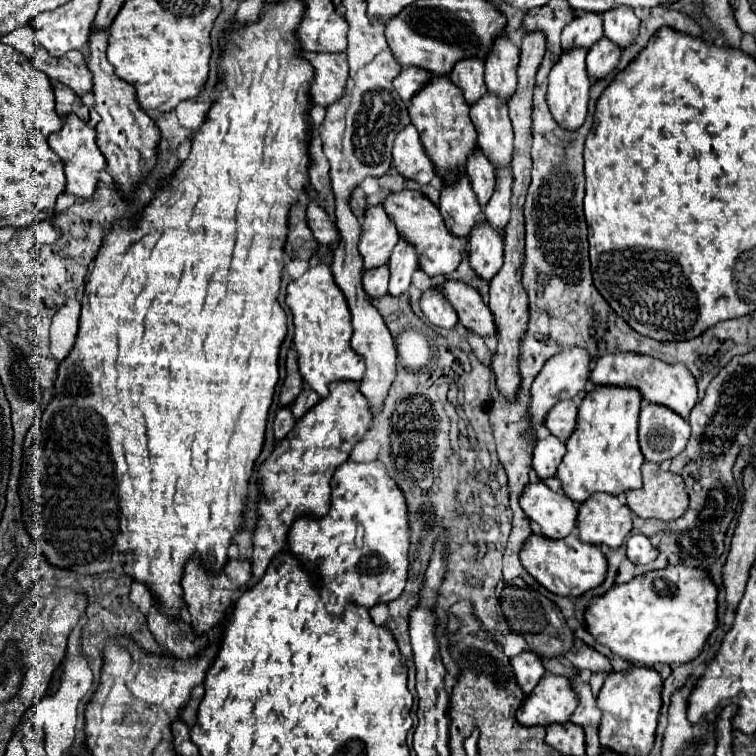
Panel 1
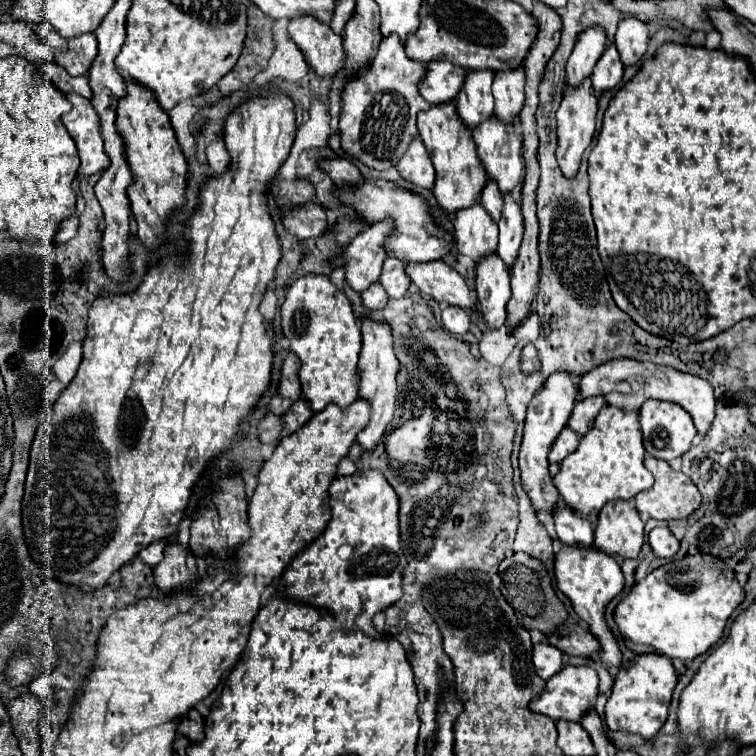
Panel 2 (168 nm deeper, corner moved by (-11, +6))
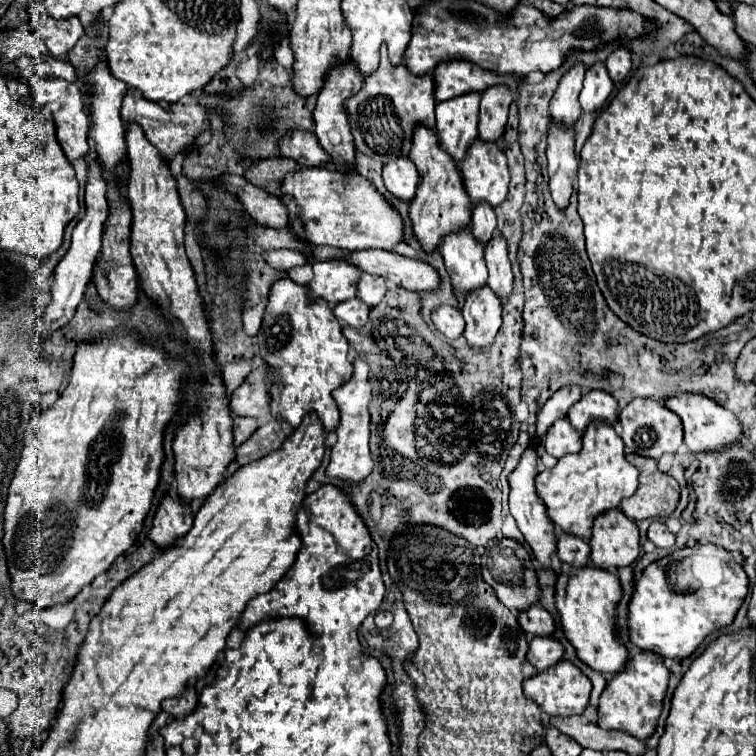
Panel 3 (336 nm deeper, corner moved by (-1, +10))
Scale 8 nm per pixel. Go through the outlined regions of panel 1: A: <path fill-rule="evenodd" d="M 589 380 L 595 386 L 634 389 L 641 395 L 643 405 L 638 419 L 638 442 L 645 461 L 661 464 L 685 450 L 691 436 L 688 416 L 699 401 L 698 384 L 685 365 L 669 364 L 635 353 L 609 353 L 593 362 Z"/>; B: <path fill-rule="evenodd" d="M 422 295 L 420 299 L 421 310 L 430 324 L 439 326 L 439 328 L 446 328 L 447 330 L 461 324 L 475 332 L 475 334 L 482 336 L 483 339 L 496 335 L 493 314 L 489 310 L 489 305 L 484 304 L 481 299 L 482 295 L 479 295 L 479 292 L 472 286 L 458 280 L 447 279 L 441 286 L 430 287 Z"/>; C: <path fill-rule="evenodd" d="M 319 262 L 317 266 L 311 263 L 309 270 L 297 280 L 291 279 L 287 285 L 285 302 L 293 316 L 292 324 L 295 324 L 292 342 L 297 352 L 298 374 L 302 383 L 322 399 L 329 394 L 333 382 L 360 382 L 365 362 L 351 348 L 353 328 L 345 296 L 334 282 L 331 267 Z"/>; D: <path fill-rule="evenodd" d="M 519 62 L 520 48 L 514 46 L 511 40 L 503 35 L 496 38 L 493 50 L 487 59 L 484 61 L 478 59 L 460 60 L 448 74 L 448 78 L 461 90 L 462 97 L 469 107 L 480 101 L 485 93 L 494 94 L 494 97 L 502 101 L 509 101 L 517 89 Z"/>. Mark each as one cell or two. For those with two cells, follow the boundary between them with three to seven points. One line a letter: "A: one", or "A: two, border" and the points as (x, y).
A: two, border (643, 403), (651, 402), (665, 405), (687, 419)
B: two, border (438, 287), (441, 295), (454, 310), (459, 323)
C: one
D: two, border (484, 61), (483, 81), (487, 92)

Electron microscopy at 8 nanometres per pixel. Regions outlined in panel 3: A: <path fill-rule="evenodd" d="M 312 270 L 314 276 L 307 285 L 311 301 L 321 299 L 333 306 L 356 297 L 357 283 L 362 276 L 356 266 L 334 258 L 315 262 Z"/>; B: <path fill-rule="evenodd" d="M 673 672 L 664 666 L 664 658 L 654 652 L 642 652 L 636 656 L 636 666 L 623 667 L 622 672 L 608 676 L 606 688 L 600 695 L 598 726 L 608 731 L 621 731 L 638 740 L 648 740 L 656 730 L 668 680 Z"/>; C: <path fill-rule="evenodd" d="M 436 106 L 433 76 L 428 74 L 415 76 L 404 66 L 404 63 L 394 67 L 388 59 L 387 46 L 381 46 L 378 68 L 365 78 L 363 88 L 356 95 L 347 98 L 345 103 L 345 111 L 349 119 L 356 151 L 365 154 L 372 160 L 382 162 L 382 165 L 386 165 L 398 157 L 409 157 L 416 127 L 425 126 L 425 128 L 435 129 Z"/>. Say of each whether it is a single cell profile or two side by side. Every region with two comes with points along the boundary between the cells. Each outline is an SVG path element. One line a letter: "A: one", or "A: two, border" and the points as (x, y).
A: one
B: one
C: one

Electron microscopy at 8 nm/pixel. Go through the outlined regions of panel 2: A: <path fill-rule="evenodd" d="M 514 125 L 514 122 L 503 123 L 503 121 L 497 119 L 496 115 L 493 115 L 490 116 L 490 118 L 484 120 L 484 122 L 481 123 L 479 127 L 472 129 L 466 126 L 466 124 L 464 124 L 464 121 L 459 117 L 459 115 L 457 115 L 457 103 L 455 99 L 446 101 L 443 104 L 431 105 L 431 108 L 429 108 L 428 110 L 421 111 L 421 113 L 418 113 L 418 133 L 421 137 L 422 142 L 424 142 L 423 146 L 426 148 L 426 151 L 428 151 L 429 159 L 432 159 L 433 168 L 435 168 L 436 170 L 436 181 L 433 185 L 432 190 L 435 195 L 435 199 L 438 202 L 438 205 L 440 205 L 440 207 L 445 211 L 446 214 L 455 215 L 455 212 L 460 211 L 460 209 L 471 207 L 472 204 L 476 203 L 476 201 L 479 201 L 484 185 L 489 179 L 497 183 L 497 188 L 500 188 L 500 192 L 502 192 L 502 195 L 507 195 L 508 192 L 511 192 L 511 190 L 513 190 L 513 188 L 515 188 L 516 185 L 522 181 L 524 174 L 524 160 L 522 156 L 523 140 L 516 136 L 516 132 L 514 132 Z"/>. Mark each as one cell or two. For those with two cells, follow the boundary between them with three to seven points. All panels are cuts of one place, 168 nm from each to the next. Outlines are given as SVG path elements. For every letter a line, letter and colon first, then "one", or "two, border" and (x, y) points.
A: two, border (473, 129), (472, 138), (476, 146), (476, 154), (489, 178)

